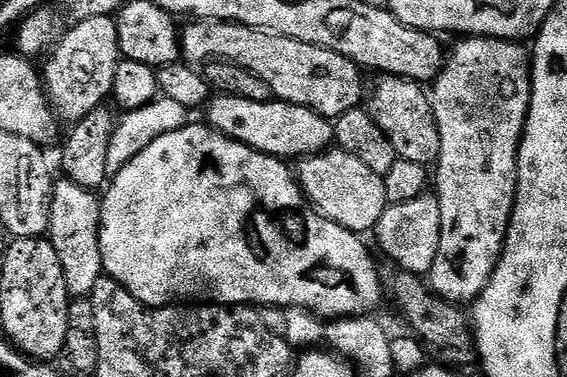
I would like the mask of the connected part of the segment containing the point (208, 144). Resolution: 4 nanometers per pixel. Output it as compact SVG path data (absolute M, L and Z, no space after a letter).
M189 122L181 130L173 130L173 134L161 134L161 138L145 146L145 150L137 154L137 158L129 161L120 172L114 173L106 192L107 197L104 195L101 200L103 217L99 231L104 273L112 276L122 288L129 290L129 294L133 294L133 298L137 298L137 302L141 302L146 308L169 308L180 302L285 309L306 308L316 316L333 321L348 316L378 313L378 308L383 304L383 296L385 300L385 284L384 281L383 284L379 281L379 268L375 265L370 250L363 245L364 237L345 230L345 226L337 226L337 222L329 222L321 213L316 212L303 195L303 189L299 187L296 173L290 163L231 140L206 123Z

